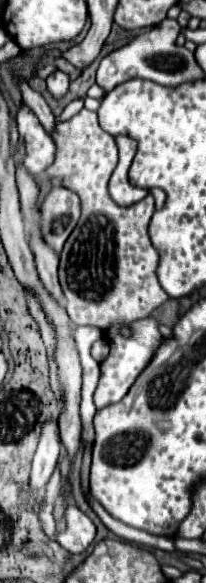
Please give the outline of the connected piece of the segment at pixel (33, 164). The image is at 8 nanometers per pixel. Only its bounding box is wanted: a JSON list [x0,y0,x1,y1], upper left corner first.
[16,105,56,177]

